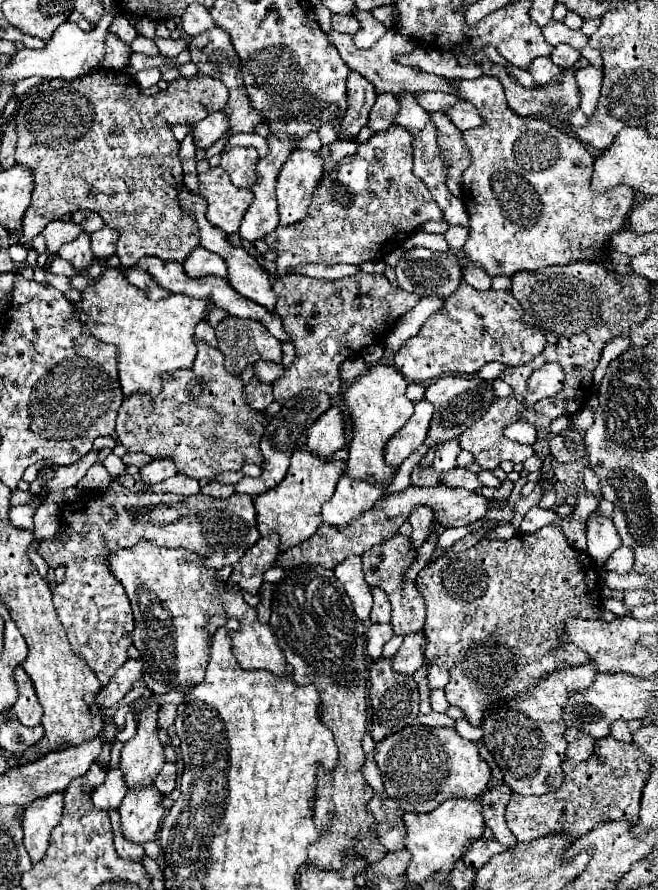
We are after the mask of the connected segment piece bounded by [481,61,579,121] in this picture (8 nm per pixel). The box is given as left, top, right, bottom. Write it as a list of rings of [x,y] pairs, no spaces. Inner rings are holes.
[[[486,61],[481,66],[486,66],[486,75],[498,76],[504,87],[507,105],[521,117],[545,115],[553,121],[561,121],[557,115],[565,115],[579,105],[579,91],[573,79],[573,71],[565,71],[565,79],[557,83],[557,87],[537,87],[525,89],[519,83],[509,81],[506,69],[491,61]]]

